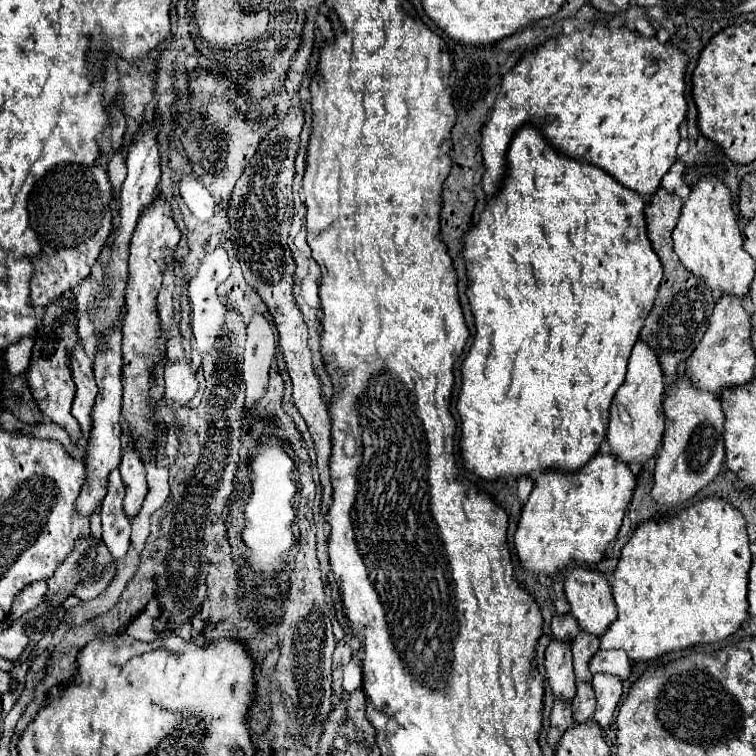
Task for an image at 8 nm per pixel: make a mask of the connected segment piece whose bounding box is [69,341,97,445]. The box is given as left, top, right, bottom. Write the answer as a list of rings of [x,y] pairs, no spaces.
[[[79,341],[69,353],[69,367],[71,367],[75,387],[77,387],[75,399],[73,399],[73,417],[81,425],[81,431],[83,431],[81,443],[83,445],[87,443],[87,437],[91,431],[91,409],[95,403],[95,393],[97,393],[91,365],[93,365],[93,361],[87,357],[83,343]]]

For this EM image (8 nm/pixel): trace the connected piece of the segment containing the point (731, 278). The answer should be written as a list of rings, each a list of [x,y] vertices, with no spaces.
[[[703,177],[691,189],[689,199],[683,203],[679,223],[673,229],[673,243],[675,253],[679,255],[687,271],[701,277],[709,289],[735,297],[745,297],[749,293],[755,263],[743,249],[741,229],[731,207],[731,193],[715,177]]]

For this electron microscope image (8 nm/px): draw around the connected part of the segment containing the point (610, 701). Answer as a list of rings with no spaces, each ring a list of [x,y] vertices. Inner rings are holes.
[[[593,675],[593,691],[597,697],[597,709],[595,709],[595,723],[607,731],[611,727],[613,713],[621,701],[621,681],[611,675]]]

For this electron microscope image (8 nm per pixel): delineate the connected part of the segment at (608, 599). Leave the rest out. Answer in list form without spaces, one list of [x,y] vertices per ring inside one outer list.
[[[571,569],[565,581],[565,595],[579,627],[595,637],[601,637],[617,619],[609,581],[599,571]]]

